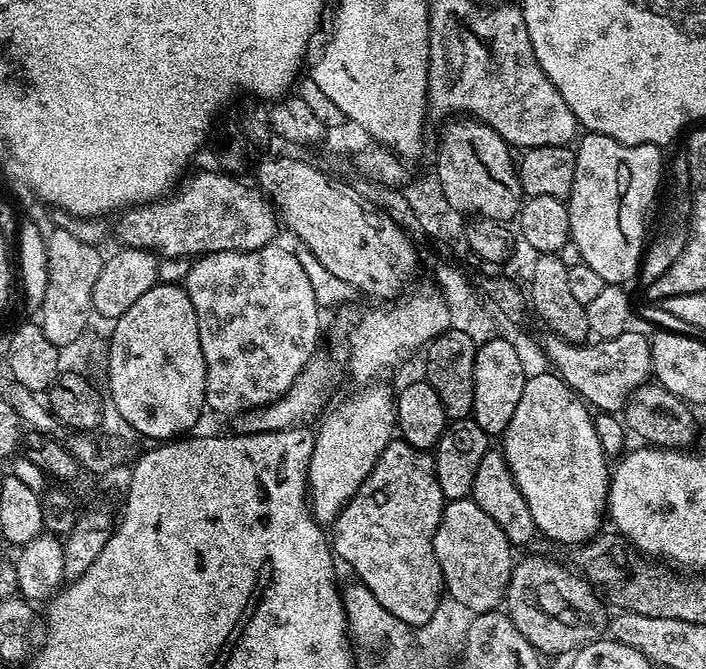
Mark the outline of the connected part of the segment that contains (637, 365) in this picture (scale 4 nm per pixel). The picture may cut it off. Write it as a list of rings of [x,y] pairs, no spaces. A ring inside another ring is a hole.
[[[629,330],[618,334],[618,338],[597,339],[596,344],[564,340],[561,336],[545,335],[544,352],[551,367],[560,379],[566,381],[580,399],[601,412],[620,414],[624,403],[634,389],[649,383],[652,376],[650,340],[647,335]]]

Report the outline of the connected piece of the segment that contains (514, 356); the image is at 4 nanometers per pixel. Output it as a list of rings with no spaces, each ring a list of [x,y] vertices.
[[[492,339],[479,345],[474,362],[474,406],[471,419],[482,426],[489,437],[499,437],[510,426],[510,418],[514,418],[514,409],[522,399],[522,390],[526,379],[524,364],[520,361],[521,349],[510,341]]]

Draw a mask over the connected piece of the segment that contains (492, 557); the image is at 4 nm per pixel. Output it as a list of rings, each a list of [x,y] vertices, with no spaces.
[[[470,498],[449,500],[445,503],[438,530],[434,534],[434,554],[442,570],[447,595],[462,602],[474,613],[497,611],[503,605],[504,596],[507,594],[507,584],[510,582],[514,565],[512,552],[514,545],[508,541],[506,534],[502,534],[502,530],[498,530],[498,522],[494,522],[494,518],[490,518],[490,514],[482,510],[482,506],[478,506]]]

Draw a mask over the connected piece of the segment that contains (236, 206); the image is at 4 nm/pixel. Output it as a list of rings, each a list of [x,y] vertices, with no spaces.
[[[223,170],[215,171],[196,172],[192,177],[189,175],[179,185],[178,190],[171,194],[147,204],[123,209],[119,213],[120,221],[117,222],[116,228],[114,224],[117,245],[125,248],[144,248],[148,252],[156,253],[160,258],[178,259],[195,258],[204,255],[205,252],[249,252],[273,243],[277,239],[275,236],[276,228],[278,229],[278,213],[271,200],[259,187],[247,188],[240,181],[243,179]]]

